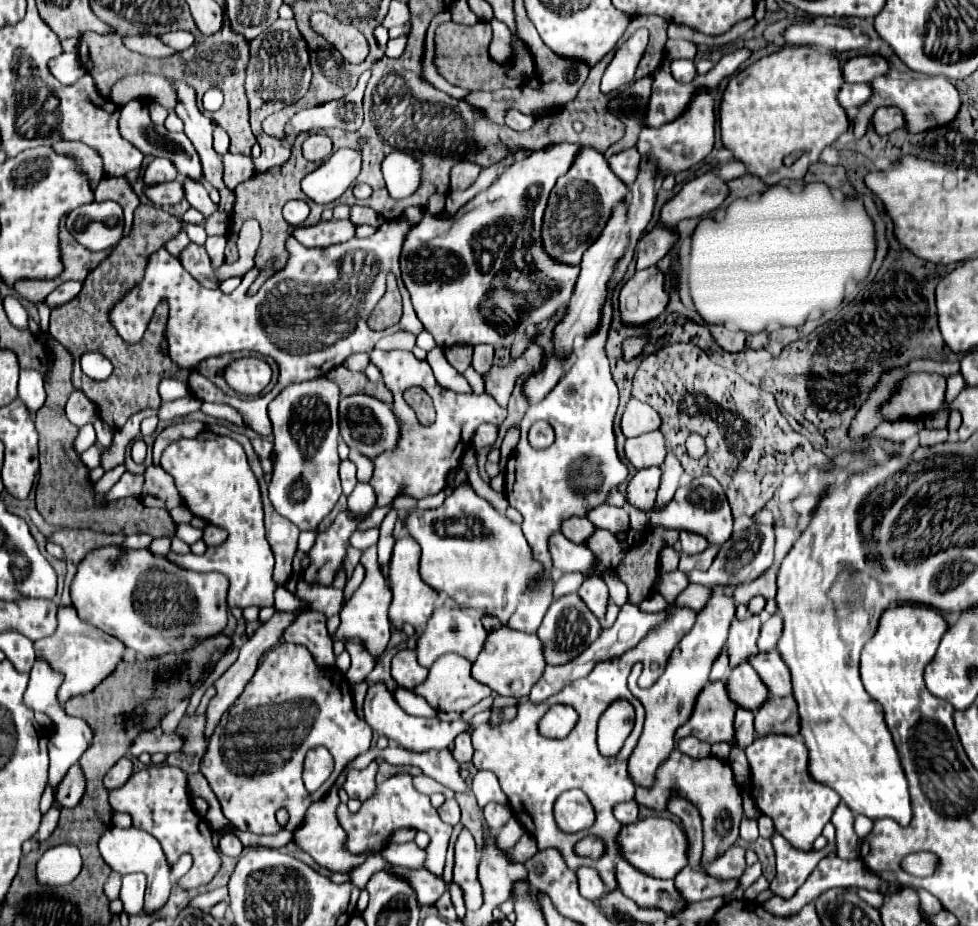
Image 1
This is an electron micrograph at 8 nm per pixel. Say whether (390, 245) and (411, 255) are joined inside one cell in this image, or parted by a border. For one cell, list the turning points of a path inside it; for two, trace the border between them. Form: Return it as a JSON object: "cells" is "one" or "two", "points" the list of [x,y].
{"cells":"two","points":[[401,270],[399,268],[399,258],[402,250],[402,245],[404,244],[406,233],[408,233],[408,231],[413,227],[413,225]]}

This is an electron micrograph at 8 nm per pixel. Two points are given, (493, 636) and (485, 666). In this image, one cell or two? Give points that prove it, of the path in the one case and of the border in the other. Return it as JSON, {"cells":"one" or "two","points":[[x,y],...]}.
{"cells":"one","points":[[502,651]]}

